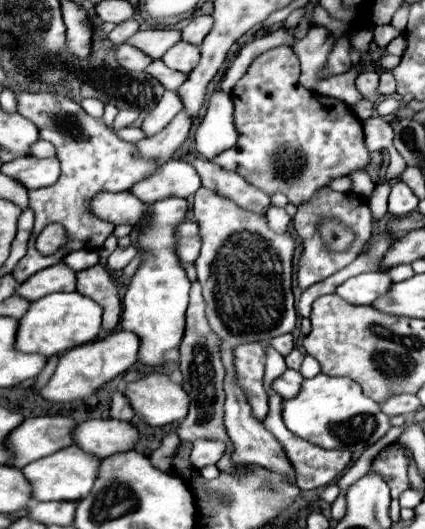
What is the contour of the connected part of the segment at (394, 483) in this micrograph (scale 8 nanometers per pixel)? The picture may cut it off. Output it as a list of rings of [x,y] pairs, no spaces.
[[[391,444],[385,450],[381,450],[375,456],[371,470],[379,472],[385,478],[385,482],[391,488],[391,498],[399,498],[399,494],[409,488],[407,456],[405,456],[405,448],[399,444]]]

